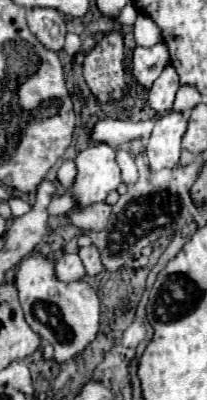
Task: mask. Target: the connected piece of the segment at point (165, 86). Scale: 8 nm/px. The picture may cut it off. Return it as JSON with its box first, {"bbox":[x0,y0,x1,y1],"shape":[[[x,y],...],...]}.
{"bbox":[149,66,179,114],"shape":[[[167,66],[161,76],[153,82],[151,90],[149,90],[149,106],[159,112],[159,114],[165,114],[171,106],[173,106],[173,100],[175,100],[175,94],[179,90],[179,76],[175,72],[173,66]]]}

